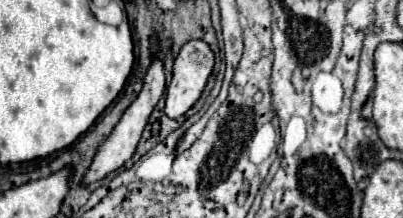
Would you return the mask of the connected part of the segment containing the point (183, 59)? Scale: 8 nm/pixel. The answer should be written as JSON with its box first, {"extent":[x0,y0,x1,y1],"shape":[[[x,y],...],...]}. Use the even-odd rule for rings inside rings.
{"extent":[163,40,213,118],"shape":[[[189,40],[181,48],[173,62],[173,78],[167,86],[163,108],[169,118],[181,118],[199,100],[213,64],[213,52],[203,40]]]}

